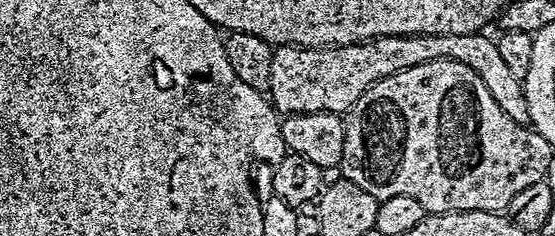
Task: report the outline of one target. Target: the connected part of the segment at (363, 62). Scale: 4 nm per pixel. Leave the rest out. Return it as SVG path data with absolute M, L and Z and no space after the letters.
M488 34L476 35L396 35L395 37L382 37L368 43L352 43L346 47L287 47L278 46L271 57L271 77L269 78L268 98L273 104L274 111L282 116L307 115L313 113L331 113L341 115L348 113L363 97L365 90L375 81L387 77L391 73L399 73L403 69L411 69L415 65L423 65L427 61L436 59L450 59L467 65L487 85L491 97L495 97L495 105L511 117L516 123L529 123L529 110L527 109L525 88L522 80L514 77L507 69L503 57L499 54L496 42L488 39Z

